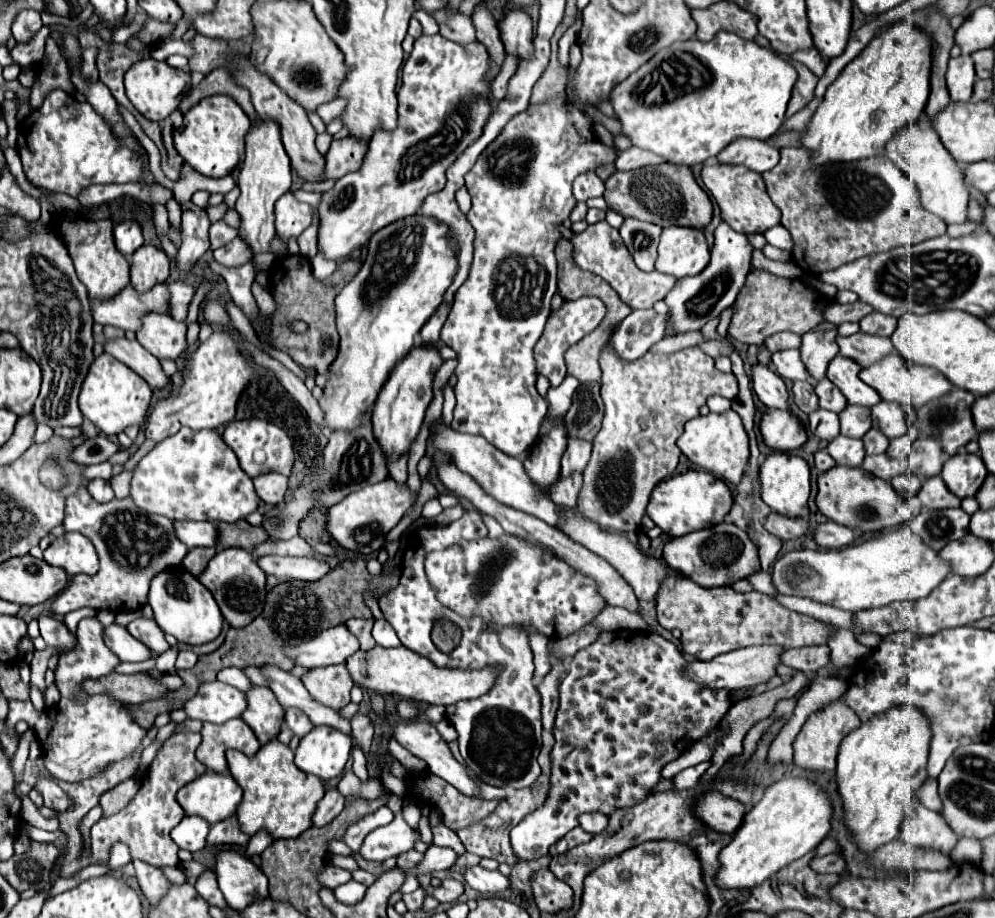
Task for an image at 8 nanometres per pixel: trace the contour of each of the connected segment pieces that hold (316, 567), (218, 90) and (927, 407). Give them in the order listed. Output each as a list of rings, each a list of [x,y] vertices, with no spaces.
[[[261,557],[259,567],[267,575],[275,575],[279,579],[301,579],[301,581],[317,581],[321,579],[331,567],[329,563],[317,557]]]
[[[217,67],[217,69],[213,69],[197,87],[191,87],[189,95],[185,95],[185,99],[181,101],[179,111],[185,113],[189,107],[193,107],[195,103],[199,103],[201,99],[211,97],[211,95],[231,95],[241,105],[241,109],[249,115],[252,125],[257,124],[259,117],[255,113],[253,105],[251,105],[249,91],[245,87],[241,87],[241,85],[235,83],[229,67]]]
[[[951,387],[949,393],[945,393],[943,397],[931,401],[931,403],[925,403],[923,407],[917,409],[917,429],[923,437],[931,437],[935,439],[943,453],[945,455],[955,455],[959,453],[971,439],[977,437],[977,429],[973,425],[973,415],[971,415],[971,405],[975,401],[975,395],[965,391],[965,389],[959,389],[959,387]]]

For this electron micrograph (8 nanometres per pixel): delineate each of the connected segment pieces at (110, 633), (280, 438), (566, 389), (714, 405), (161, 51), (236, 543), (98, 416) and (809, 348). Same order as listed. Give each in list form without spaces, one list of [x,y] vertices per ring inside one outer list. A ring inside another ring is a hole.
[[[117,623],[105,627],[105,643],[119,657],[119,661],[139,663],[151,659],[151,651]]]
[[[245,419],[245,421],[231,421],[225,427],[223,441],[235,451],[241,469],[249,477],[257,477],[263,473],[281,473],[281,475],[291,475],[293,469],[293,439],[275,423],[271,421],[261,421],[261,419]]]
[[[567,375],[563,379],[563,383],[559,387],[551,387],[549,393],[547,393],[547,403],[549,403],[549,419],[555,419],[555,417],[563,417],[565,411],[569,409],[569,403],[571,403],[571,397],[573,397],[573,391],[579,387],[579,381],[573,379],[571,375]]]
[[[713,395],[707,399],[707,407],[711,411],[727,411],[727,409],[731,409],[731,401],[721,397],[721,395]]]
[[[184,39],[171,40],[162,43],[162,45],[159,45],[159,48],[152,51],[152,57],[155,60],[162,61],[175,54],[180,54],[190,59],[194,55],[194,49],[190,42]]]
[[[247,521],[237,523],[217,523],[219,529],[219,545],[221,547],[241,547],[249,551],[251,547],[269,539],[263,527],[253,527]]]
[[[109,353],[99,355],[81,387],[79,395],[79,409],[83,417],[93,421],[97,429],[105,435],[117,435],[129,425],[143,425],[145,415],[151,407],[151,387],[129,367],[125,367],[121,361],[113,359]]]
[[[809,331],[801,337],[801,361],[809,373],[809,377],[817,383],[825,377],[829,361],[839,353],[837,347],[837,331]]]

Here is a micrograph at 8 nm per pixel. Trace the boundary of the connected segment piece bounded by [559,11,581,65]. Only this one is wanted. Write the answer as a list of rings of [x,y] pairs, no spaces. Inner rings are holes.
[[[577,11],[577,23],[573,23],[573,25],[563,33],[563,37],[559,39],[559,61],[561,61],[561,65],[567,65],[569,47],[575,43],[579,29],[581,29],[581,11]]]

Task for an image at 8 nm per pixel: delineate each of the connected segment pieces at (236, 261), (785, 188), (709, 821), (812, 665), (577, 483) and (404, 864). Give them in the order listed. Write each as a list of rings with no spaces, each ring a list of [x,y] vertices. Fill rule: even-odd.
[[[241,235],[233,241],[229,241],[227,245],[219,247],[213,251],[215,255],[215,261],[227,265],[227,267],[237,267],[237,265],[243,265],[247,261],[251,261],[253,253],[251,253],[251,247],[245,243],[245,239],[241,239]]]
[[[805,147],[779,149],[779,163],[763,173],[769,197],[781,209],[781,225],[793,237],[793,263],[805,269],[809,275],[837,269],[849,261],[889,251],[899,245],[917,245],[925,239],[933,239],[945,233],[945,221],[921,207],[917,185],[889,159],[875,155],[851,163],[825,163],[813,165],[811,153]]]
[[[717,791],[701,795],[695,805],[695,813],[705,825],[709,825],[715,831],[729,833],[729,835],[733,835],[739,829],[739,825],[743,823],[745,811],[747,809],[743,803],[723,797]]]
[[[811,645],[811,647],[789,649],[787,653],[783,653],[783,665],[795,667],[795,669],[803,671],[805,675],[811,675],[817,669],[829,665],[829,647],[827,645]]]
[[[573,473],[569,477],[559,475],[557,483],[553,483],[551,487],[551,495],[553,499],[557,499],[557,503],[561,503],[561,507],[575,507],[579,489],[581,489],[581,473]]]
[[[409,851],[409,853],[405,853],[405,855],[399,855],[397,857],[397,867],[401,867],[401,869],[413,869],[417,863],[421,863],[421,859],[423,859],[423,853],[419,853],[419,851]]]

